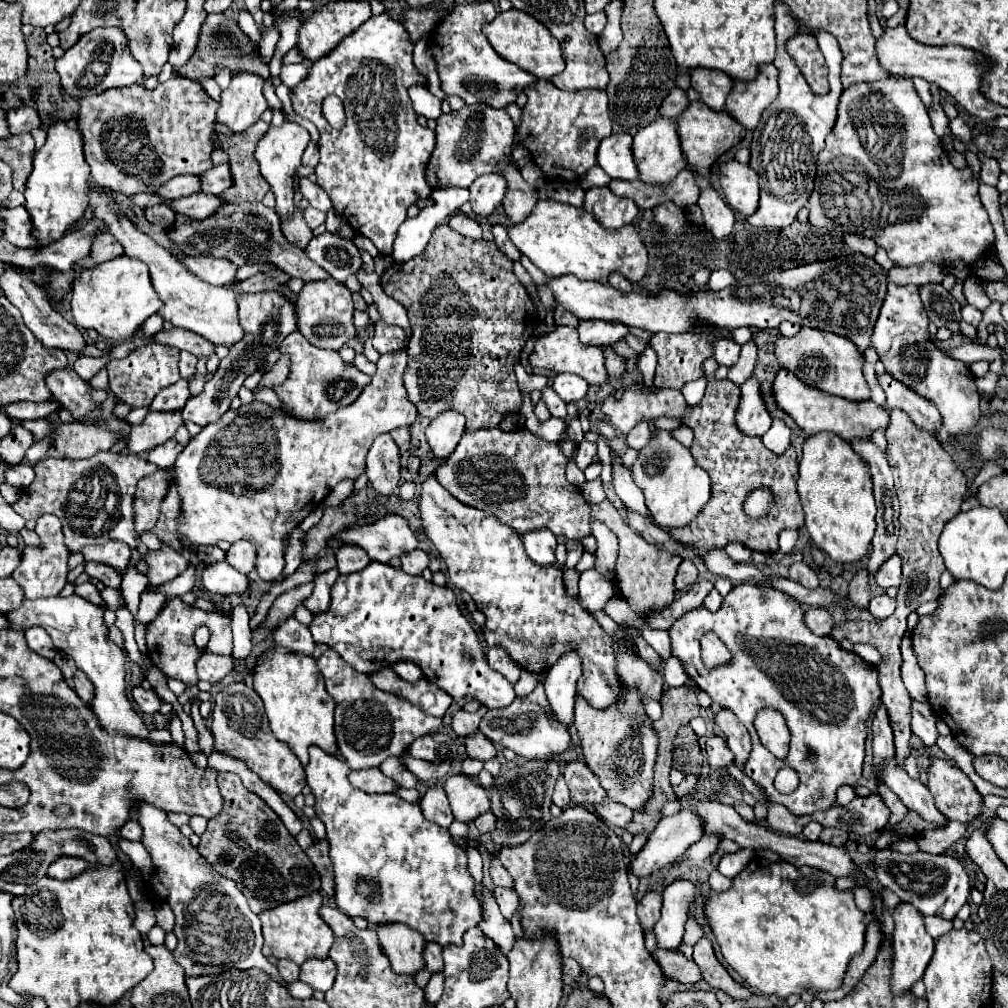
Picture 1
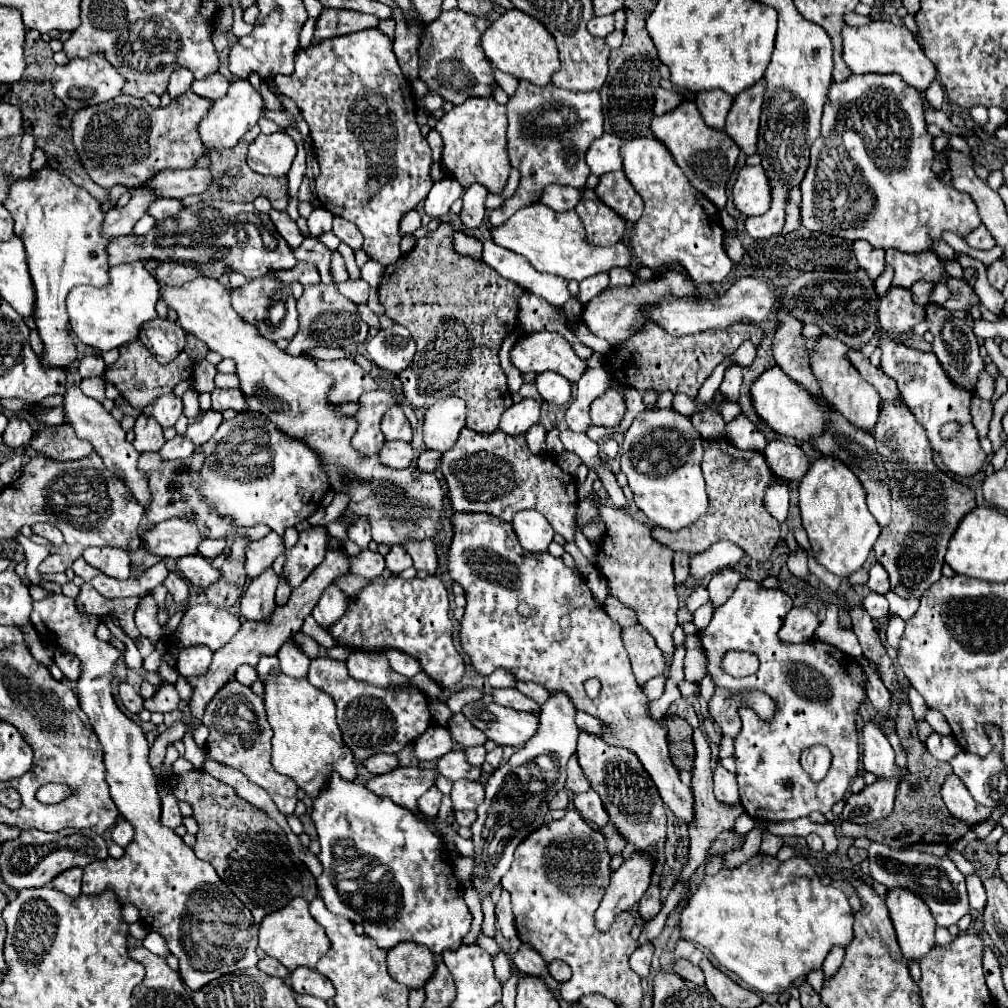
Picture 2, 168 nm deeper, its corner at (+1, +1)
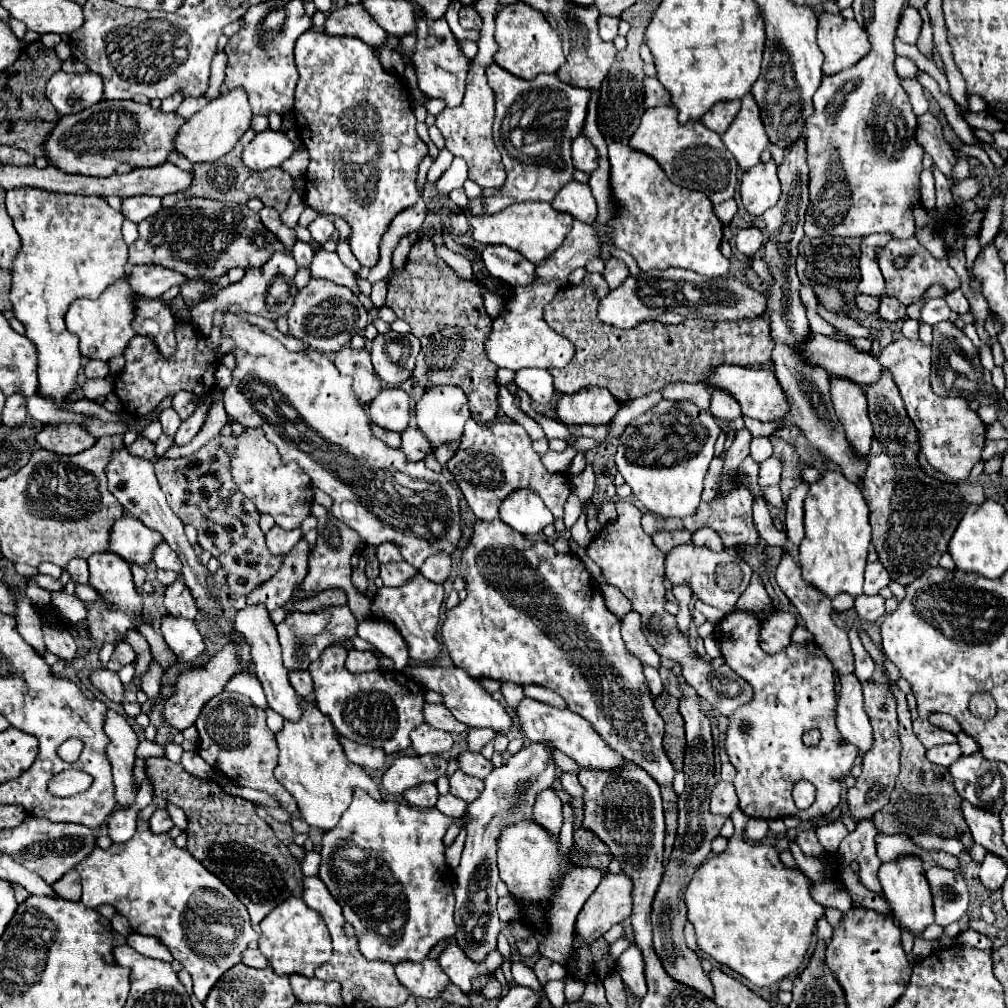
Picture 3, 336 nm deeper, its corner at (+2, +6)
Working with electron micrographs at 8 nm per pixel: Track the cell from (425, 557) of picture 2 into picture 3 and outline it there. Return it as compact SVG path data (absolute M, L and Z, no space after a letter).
M438 551L436 555L430 555L422 567L420 567L420 573L434 581L434 583L444 583L450 575L450 555L444 553L444 551Z

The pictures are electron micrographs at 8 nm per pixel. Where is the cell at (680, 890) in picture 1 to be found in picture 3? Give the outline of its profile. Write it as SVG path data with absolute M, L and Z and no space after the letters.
M632 945L618 957L618 975L624 979L624 983L632 989L632 993L642 999L646 995L646 979L644 979L644 959L642 951Z

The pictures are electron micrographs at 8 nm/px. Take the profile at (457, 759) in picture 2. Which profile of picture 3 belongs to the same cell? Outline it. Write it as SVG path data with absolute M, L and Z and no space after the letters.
M462 751L458 757L458 769L464 771L466 775L472 775L472 777L478 777L478 779L484 779L494 767L488 759L484 759L480 753L470 753L470 751Z

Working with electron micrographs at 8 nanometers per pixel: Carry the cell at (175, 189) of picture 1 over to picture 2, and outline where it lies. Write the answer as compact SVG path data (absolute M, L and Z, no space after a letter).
M133 190L133 198L123 208L113 208L105 214L105 236L127 236L131 234L131 228L135 222L145 214L145 208L155 200L153 192L145 190Z

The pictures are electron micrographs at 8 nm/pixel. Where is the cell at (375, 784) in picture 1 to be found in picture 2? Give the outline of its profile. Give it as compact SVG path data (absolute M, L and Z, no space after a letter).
M399 766L393 772L371 778L367 788L417 814L417 800L435 784L435 778L433 766Z

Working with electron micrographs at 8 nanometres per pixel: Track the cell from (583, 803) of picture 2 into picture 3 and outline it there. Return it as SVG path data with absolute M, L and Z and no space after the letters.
M562 773L562 787L566 789L568 795L572 797L584 797L584 789L580 787L580 781L576 777L576 773Z

